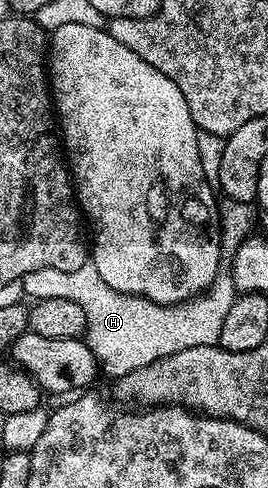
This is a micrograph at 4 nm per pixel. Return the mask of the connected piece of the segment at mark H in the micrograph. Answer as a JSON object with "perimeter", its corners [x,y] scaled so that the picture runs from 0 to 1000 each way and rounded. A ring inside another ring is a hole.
{"perimeter":[[[347,539],[246,561],[243,576],[243,607],[317,637],[325,707],[366,736],[373,758],[388,766],[418,764],[429,777],[563,748],[604,732],[660,727],[660,719],[810,707],[854,629],[869,629],[869,613],[884,607],[877,578],[858,566],[821,564],[754,605],[716,607],[668,625],[590,625],[541,609],[422,596],[422,588],[362,564],[362,547]]]}

